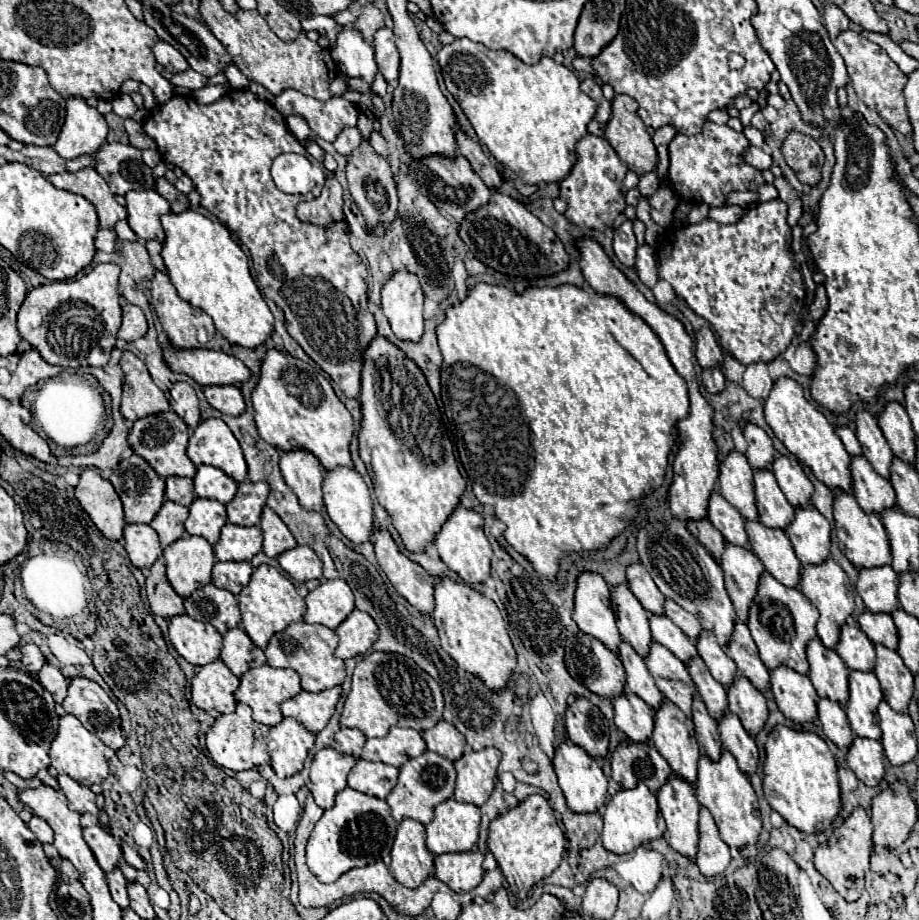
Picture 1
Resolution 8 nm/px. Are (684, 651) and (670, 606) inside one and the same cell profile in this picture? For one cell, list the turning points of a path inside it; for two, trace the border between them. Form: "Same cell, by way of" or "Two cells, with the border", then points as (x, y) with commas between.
Two cells, with the border (665, 614), (669, 617), (670, 622), (675, 623), (694, 642)

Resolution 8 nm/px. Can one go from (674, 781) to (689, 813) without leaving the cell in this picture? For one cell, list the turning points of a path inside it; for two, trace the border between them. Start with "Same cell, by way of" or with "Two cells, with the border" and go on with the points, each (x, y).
Same cell, by way of (690, 809)

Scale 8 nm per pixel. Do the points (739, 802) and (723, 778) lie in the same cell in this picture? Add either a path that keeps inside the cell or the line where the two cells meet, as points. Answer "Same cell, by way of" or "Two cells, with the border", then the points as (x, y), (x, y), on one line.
Same cell, by way of (724, 793)

